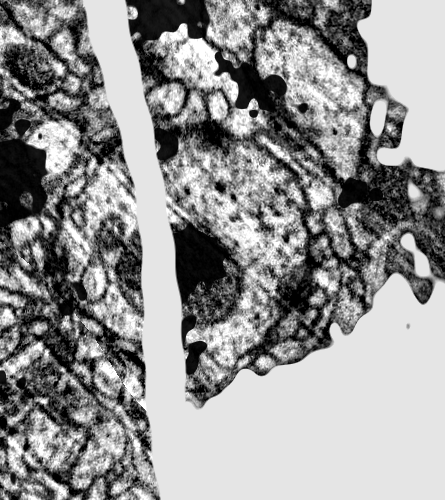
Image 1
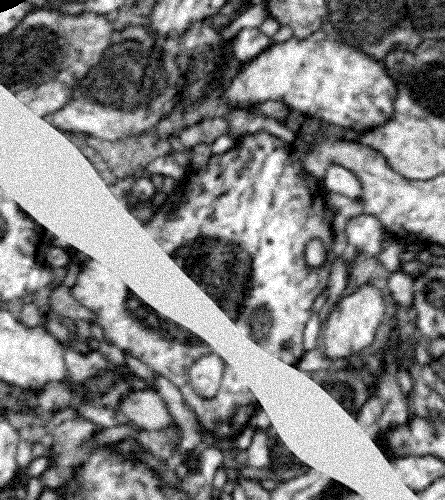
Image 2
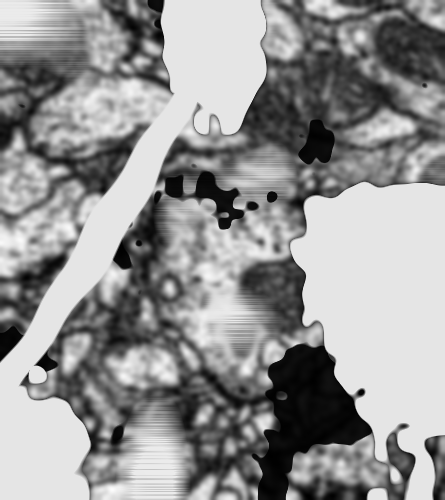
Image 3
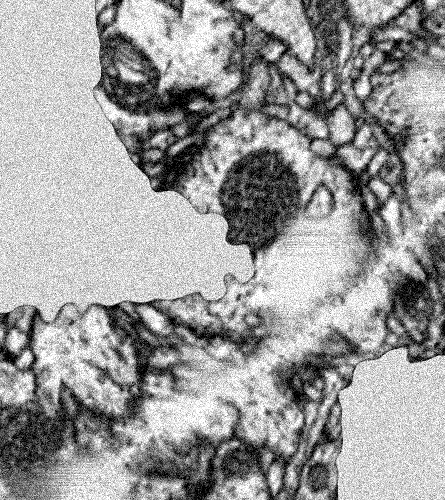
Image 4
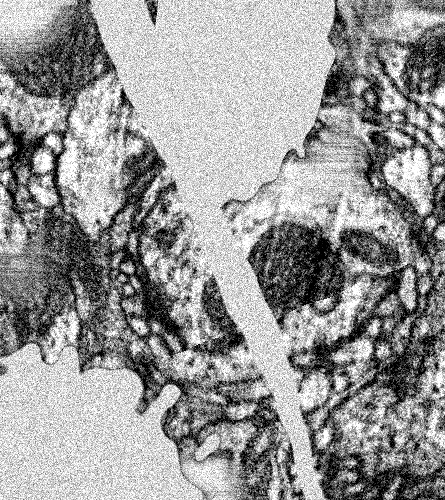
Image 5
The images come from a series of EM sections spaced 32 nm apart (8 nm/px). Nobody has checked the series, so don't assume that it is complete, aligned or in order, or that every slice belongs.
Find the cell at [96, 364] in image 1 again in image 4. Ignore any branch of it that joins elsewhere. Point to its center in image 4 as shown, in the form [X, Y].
[342, 133]

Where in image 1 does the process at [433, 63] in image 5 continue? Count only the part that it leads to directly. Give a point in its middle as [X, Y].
[29, 74]

